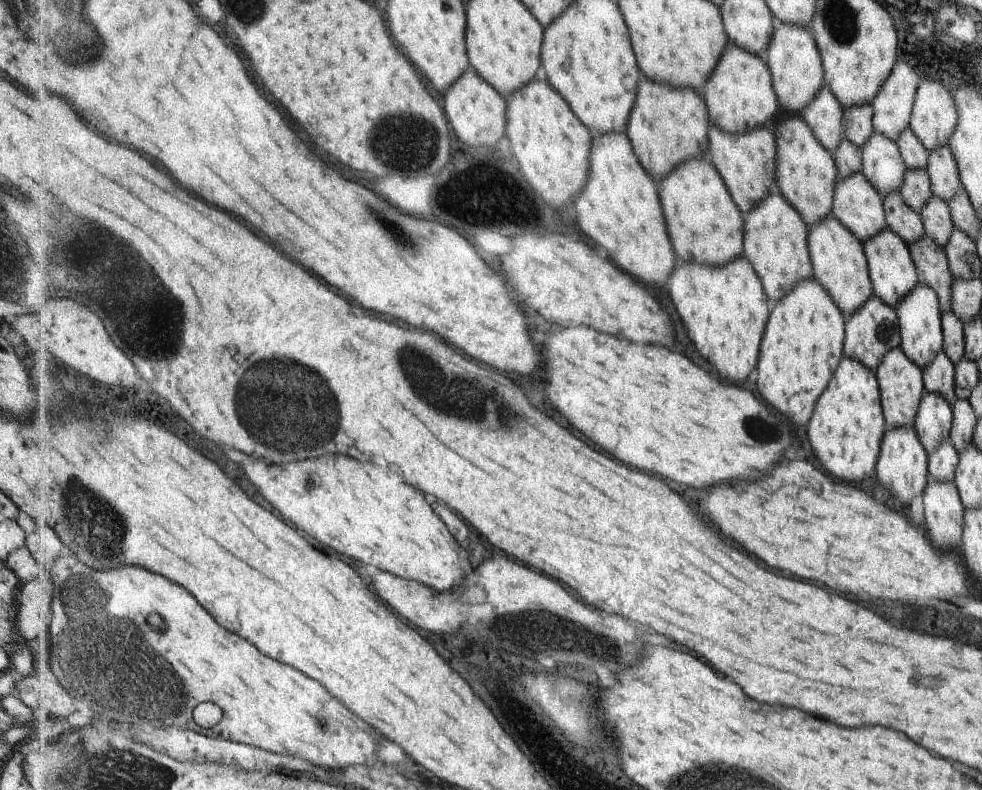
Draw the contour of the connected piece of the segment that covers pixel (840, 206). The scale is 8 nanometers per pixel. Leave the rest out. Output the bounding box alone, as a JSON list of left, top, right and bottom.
[832,172,886,242]

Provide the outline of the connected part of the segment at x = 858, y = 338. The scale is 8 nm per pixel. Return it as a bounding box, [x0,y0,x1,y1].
[844,294,900,371]

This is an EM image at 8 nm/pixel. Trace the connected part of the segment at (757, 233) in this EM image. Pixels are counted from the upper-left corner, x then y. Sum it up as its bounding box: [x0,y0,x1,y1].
[744,191,814,304]

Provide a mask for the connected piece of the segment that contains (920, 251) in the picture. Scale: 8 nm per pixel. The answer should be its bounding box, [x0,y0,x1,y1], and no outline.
[907,235,953,313]

